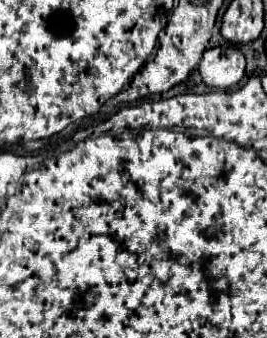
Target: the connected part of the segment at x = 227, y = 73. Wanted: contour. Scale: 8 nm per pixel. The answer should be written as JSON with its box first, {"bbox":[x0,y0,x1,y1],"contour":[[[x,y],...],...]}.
{"bbox":[199,46,245,88],"contour":[[[237,46],[205,50],[199,64],[199,72],[203,82],[211,88],[233,88],[245,76],[245,56]]]}

